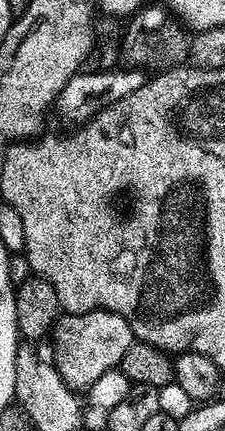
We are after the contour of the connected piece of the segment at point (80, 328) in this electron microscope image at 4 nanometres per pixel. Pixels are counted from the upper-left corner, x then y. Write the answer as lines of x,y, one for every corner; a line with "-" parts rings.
93,310
83,314
63,313
54,324
53,338
54,355
52,355
52,361
54,367
60,372
64,384
75,392
89,391
90,386
96,384
96,380
100,380
100,376
104,376
104,372
121,367
124,352
128,352
130,345
136,341
128,320
124,320
124,316
113,314
107,310

